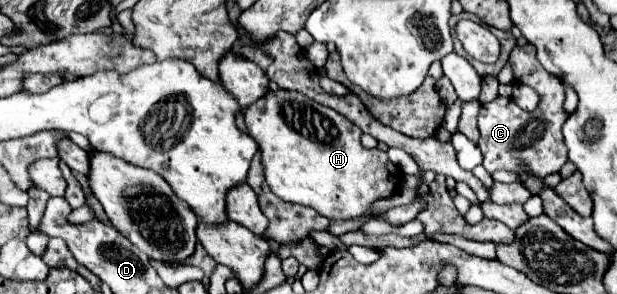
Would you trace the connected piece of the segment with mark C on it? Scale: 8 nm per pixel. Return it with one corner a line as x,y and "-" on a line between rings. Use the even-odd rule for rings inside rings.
532,44
516,46
510,54
510,64
512,64
516,82
528,84
530,88
538,92
540,96
538,112
524,112
516,108
514,102
502,96
498,96
490,104
484,104
478,114
478,130
480,130
478,148
482,150
482,156
484,156
482,166
488,172
496,172
496,170
518,172
520,170
518,166
524,164
532,176
544,178
548,174
558,172
562,164
568,160
564,136
562,136
562,124
568,118
564,110
562,80
544,70
544,66
536,60
536,48

